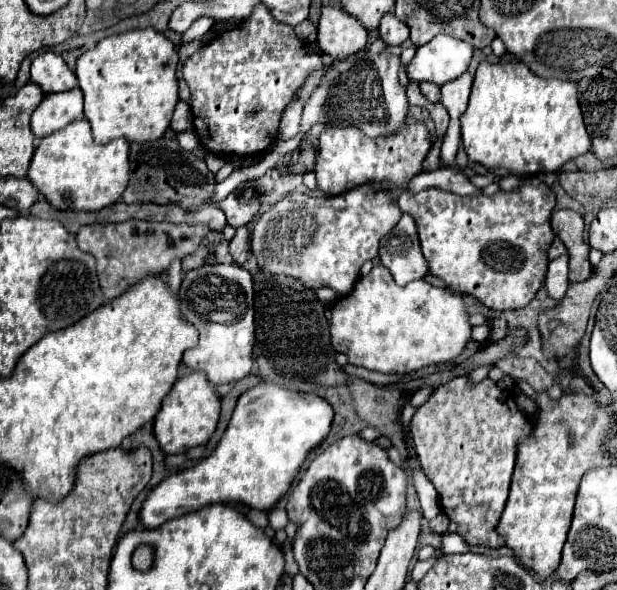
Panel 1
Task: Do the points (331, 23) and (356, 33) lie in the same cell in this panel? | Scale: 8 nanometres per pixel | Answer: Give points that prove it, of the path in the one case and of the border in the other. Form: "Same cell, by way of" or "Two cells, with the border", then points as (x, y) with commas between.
Same cell, by way of (345, 21)

